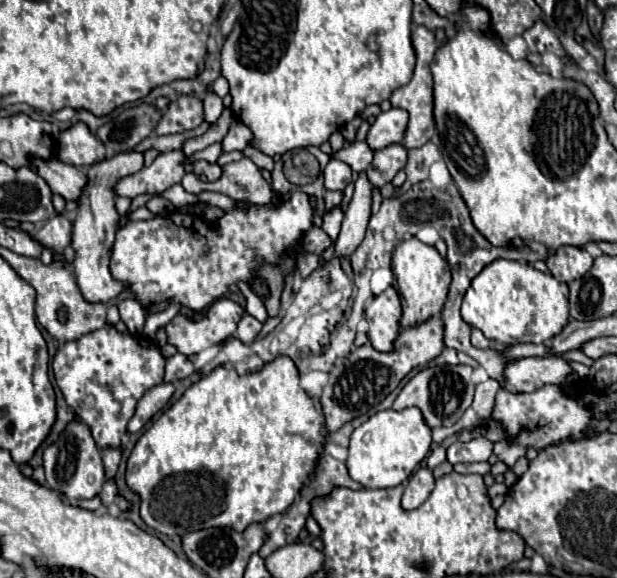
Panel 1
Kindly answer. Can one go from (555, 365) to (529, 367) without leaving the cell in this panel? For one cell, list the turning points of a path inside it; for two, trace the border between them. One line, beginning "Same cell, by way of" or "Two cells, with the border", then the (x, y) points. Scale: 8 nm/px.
Same cell, by way of (542, 362)

